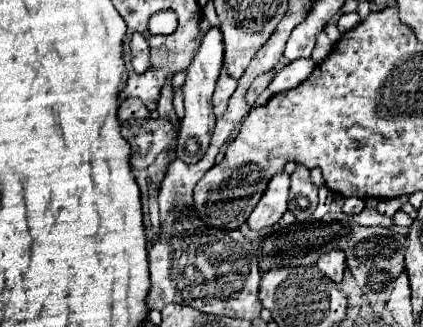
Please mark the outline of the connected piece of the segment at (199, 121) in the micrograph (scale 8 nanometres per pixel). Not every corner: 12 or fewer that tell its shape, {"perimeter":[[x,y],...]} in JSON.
{"perimeter":[[222,31],[204,33],[182,87],[186,113],[176,155],[198,163],[216,117],[212,93],[224,65]]}

